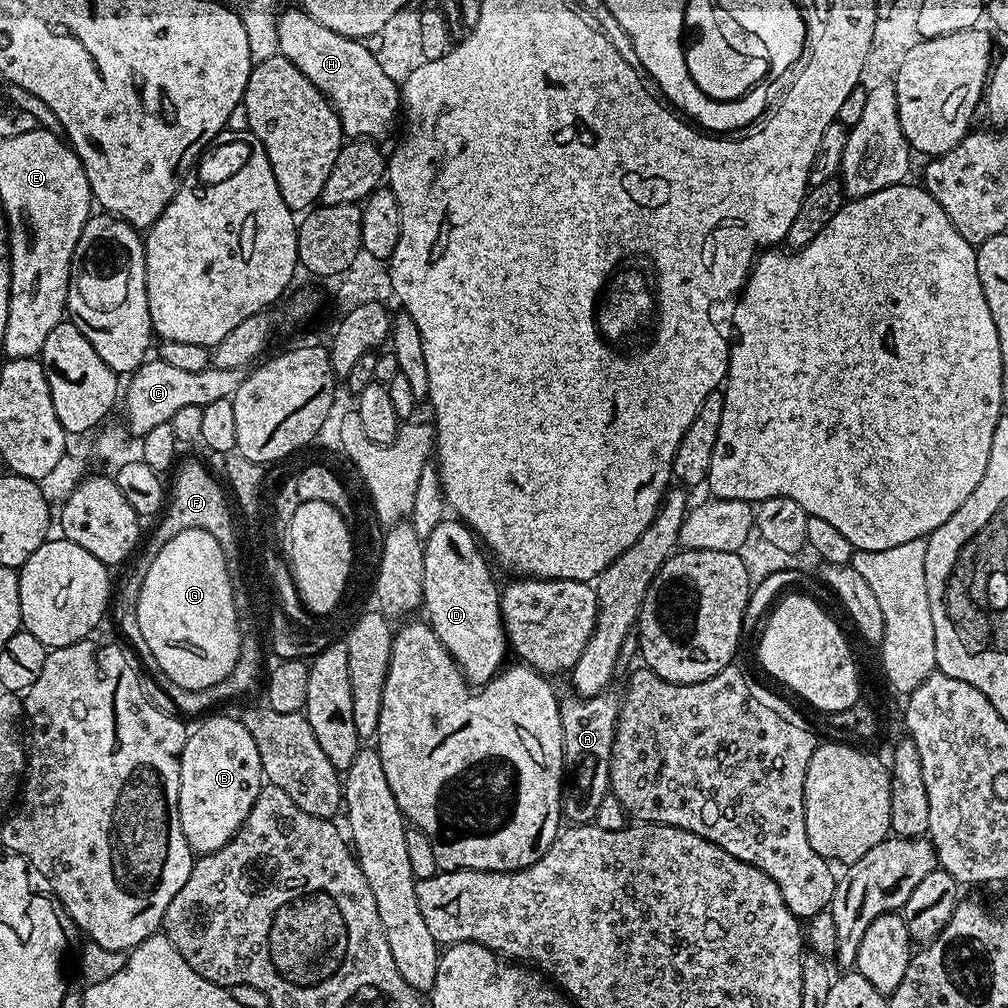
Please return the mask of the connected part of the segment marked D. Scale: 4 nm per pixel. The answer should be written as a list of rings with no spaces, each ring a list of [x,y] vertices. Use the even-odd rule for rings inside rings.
[[[456,518],[443,519],[431,530],[423,545],[422,608],[428,611],[427,623],[431,624],[442,646],[446,646],[469,685],[488,684],[505,667],[504,655],[509,655],[510,645],[500,613],[500,588],[484,561],[485,553],[478,547],[472,529]]]

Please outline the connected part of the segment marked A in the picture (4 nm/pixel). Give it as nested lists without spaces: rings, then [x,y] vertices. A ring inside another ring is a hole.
[[[568,694],[561,695],[558,700],[558,714],[562,718],[564,755],[560,811],[569,825],[593,823],[602,798],[610,795],[610,762],[621,701],[608,695],[582,697]]]

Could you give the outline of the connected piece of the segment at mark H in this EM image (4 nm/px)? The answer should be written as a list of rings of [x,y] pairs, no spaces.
[[[299,6],[286,8],[276,18],[279,55],[294,62],[331,102],[345,137],[383,141],[383,136],[390,135],[395,124],[397,127],[402,112],[402,92],[397,81],[391,80],[386,70],[378,66],[375,51],[367,48],[363,39],[343,36],[330,30],[330,26],[322,26],[322,22]]]

